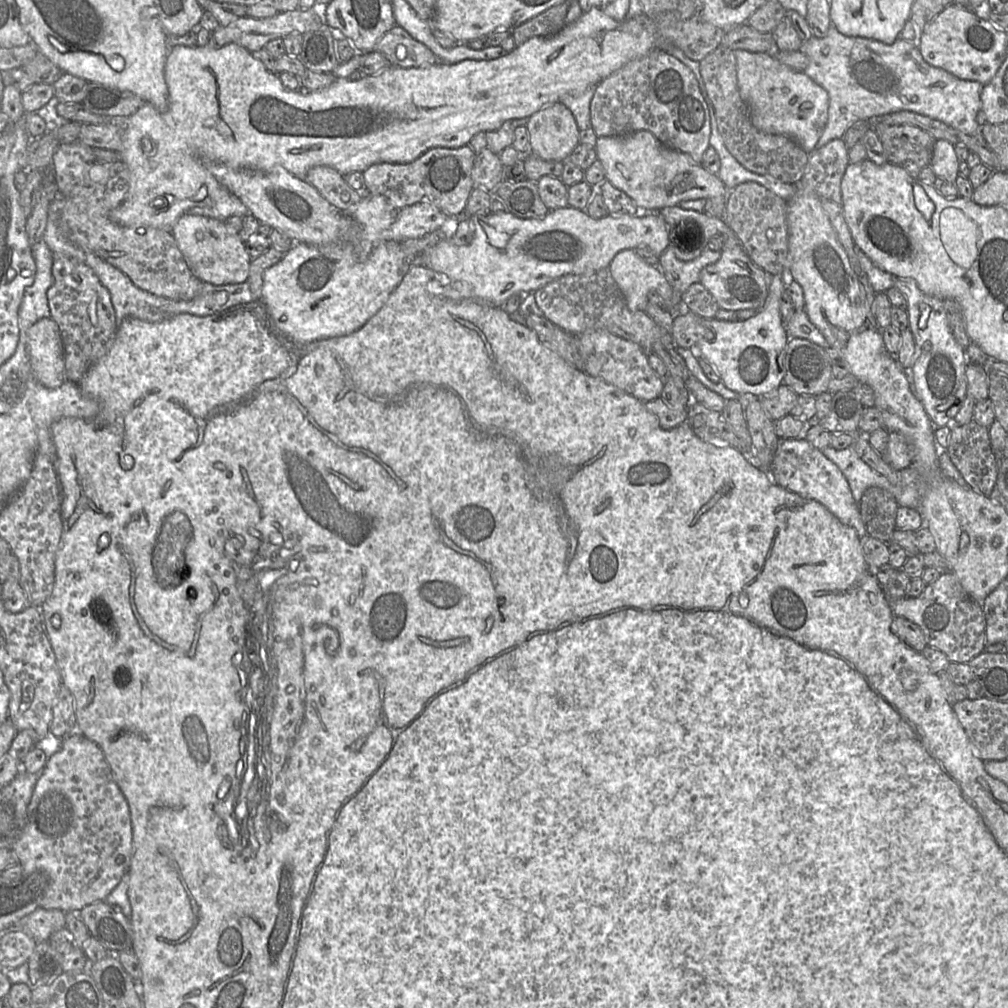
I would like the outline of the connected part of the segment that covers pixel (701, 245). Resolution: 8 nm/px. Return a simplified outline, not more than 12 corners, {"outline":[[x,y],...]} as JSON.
{"outline":[[679,206],[657,211],[677,259],[700,255],[713,236],[736,238],[721,217]]}

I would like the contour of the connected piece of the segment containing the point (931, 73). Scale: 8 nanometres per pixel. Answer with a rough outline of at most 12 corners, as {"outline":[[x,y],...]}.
{"outline":[[841,34],[799,51],[829,96],[815,149],[902,110],[968,135],[983,85],[917,45]]}

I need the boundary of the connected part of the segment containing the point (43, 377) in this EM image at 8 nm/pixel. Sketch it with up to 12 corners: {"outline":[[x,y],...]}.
{"outline":[[51,317],[28,330],[34,377],[53,389],[66,381],[63,342]]}

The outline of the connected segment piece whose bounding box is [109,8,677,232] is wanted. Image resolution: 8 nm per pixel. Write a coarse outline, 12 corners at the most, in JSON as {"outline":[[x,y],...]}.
{"outline":[[591,8],[494,60],[287,90],[174,46],[124,126],[121,226],[171,229],[211,163],[300,179],[410,163],[529,118],[677,17]]}

